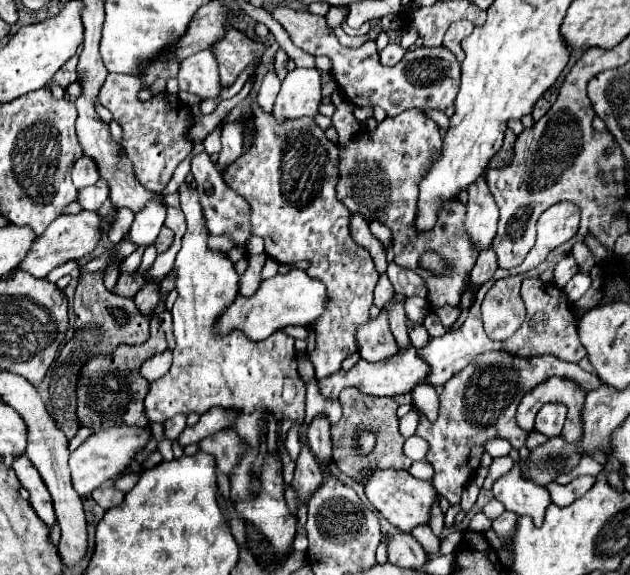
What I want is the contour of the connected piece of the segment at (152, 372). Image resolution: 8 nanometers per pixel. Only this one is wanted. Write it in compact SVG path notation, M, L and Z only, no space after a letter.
M167 349L165 353L161 353L161 355L151 357L151 359L141 367L141 375L147 377L149 383L153 383L155 379L163 377L163 375L169 371L169 367L171 367L171 357L173 357L173 355L171 355L169 349Z

